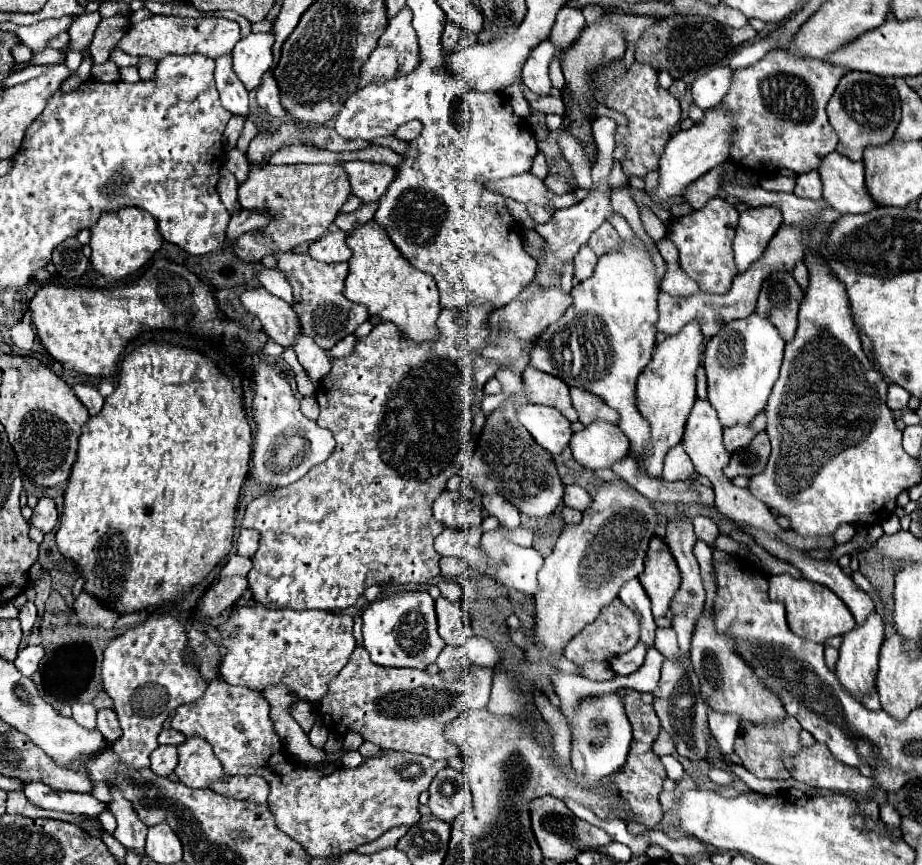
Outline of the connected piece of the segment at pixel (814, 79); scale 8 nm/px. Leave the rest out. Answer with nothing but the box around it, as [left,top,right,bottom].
[723,48,843,174]

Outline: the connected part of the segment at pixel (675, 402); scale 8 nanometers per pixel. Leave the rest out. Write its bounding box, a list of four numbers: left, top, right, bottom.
[637,322,703,476]

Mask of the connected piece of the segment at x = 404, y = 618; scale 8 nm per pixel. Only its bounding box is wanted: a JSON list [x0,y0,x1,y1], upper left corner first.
[363,592,445,670]

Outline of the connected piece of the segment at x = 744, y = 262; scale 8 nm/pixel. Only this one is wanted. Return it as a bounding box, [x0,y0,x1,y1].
[733,206,783,272]

